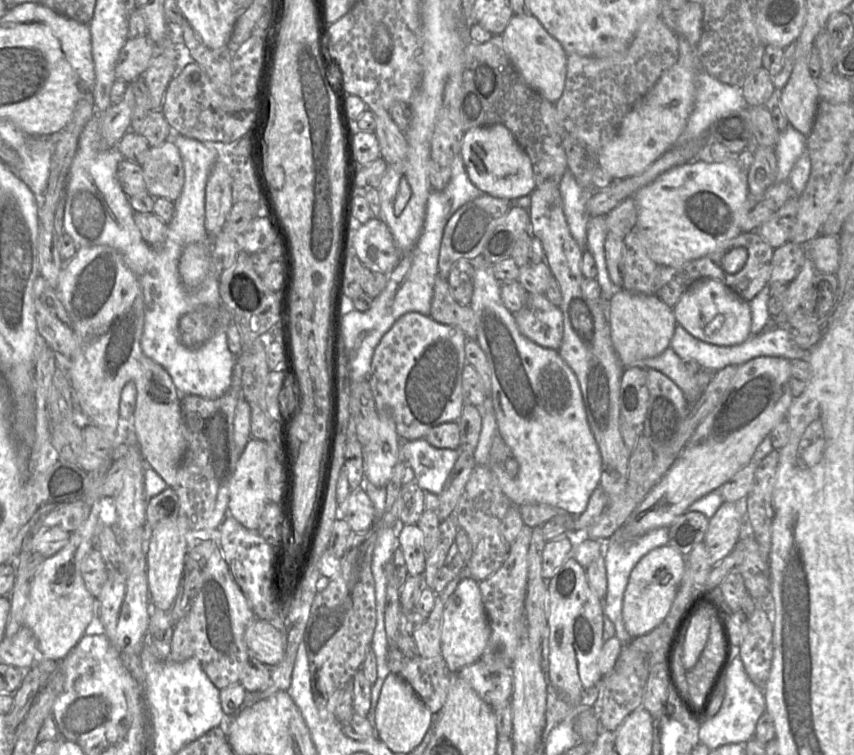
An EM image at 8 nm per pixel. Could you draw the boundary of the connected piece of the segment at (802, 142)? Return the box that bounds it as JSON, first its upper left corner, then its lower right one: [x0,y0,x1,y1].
[774,124,807,183]

